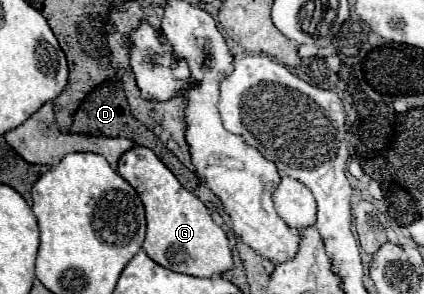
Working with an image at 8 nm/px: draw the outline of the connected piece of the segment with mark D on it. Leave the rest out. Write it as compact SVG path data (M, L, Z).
M119 78L115 80L107 80L103 84L99 84L97 88L93 88L89 92L89 96L83 100L83 104L79 106L73 124L71 124L71 132L75 134L95 134L95 136L125 136L129 140L133 140L137 146L147 146L151 150L155 150L155 154L159 158L163 158L163 162L167 162L167 166L171 166L171 172L179 178L179 182L183 182L183 186L187 186L187 190L195 190L199 186L199 178L187 170L179 158L175 154L171 154L161 142L159 138L155 138L155 134L151 134L151 130L147 130L147 126L143 126L139 120L135 120L129 112L129 104L127 98L123 94L123 82Z

